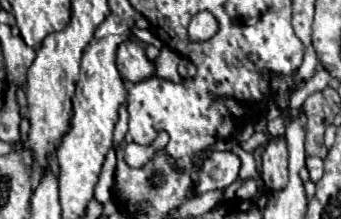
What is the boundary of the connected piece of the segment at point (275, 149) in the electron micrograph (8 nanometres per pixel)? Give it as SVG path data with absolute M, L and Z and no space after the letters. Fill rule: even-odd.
M272 137L262 155L262 179L268 191L284 189L288 183L288 151L284 137Z

